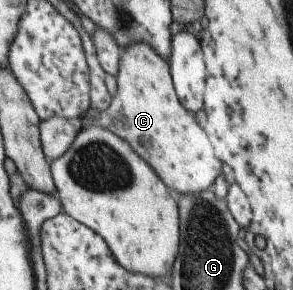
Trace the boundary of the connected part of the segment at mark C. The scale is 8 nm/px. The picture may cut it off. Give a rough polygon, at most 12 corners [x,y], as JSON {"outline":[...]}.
{"outline":[[121,50],[116,94],[92,121],[125,140],[175,196],[222,163],[174,93],[169,61]]}

